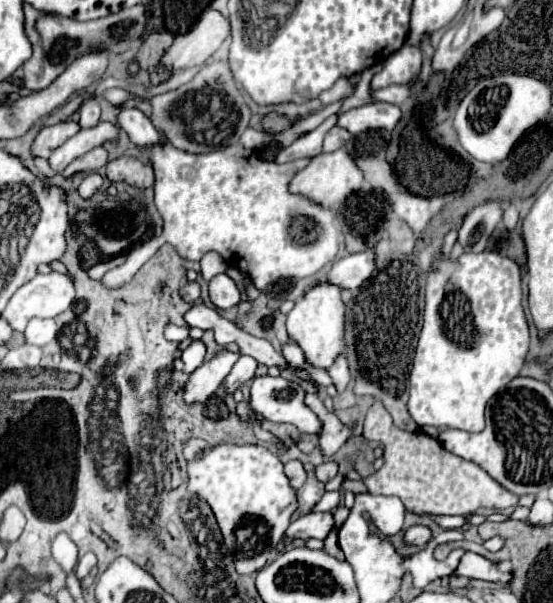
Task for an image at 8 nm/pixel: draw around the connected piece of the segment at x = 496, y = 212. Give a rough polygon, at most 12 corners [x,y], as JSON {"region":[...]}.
{"region":[[501,203],[475,207],[457,241],[465,253],[481,253],[501,221]]}

